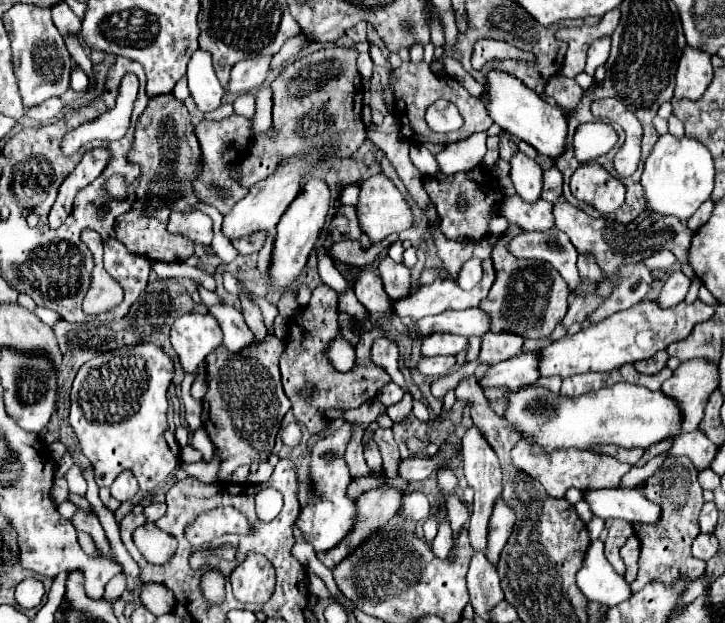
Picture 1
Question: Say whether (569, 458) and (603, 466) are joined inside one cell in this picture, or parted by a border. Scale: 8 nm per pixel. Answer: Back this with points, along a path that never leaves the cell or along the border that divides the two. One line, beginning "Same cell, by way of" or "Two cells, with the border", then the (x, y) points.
Same cell, by way of (590, 464)

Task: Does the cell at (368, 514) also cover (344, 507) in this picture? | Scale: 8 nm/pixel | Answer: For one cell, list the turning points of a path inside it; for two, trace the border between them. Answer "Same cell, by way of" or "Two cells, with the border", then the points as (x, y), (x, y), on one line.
Two cells, with the border (316, 552), (327, 552), (334, 549), (353, 532), (358, 515), (355, 497)

